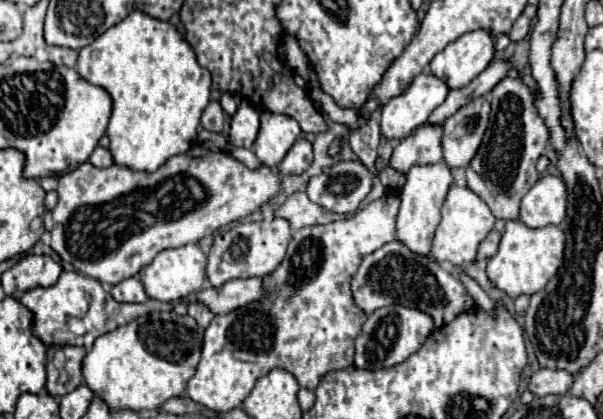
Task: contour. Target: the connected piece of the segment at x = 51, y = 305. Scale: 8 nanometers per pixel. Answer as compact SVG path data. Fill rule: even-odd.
M63 271L55 285L51 285L51 287L35 287L35 289L25 291L25 293L21 295L21 303L23 303L29 311L33 311L33 315L35 315L35 319L33 319L33 333L35 333L45 345L81 345L81 347L85 347L85 349L91 349L93 341L95 341L99 335L109 333L109 331L113 331L113 329L117 329L117 327L121 327L121 325L125 325L125 323L137 319L139 315L145 315L145 313L147 313L147 305L149 305L151 301L147 301L147 303L119 303L119 301L115 301L115 299L111 297L109 291L103 289L103 285L101 285L99 281L95 281L95 279L91 279L91 277L85 277L85 275L81 275L81 273L75 273L75 271Z

